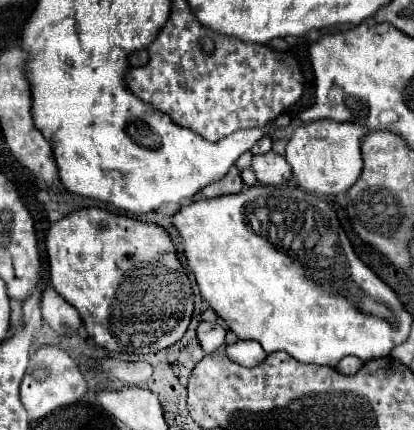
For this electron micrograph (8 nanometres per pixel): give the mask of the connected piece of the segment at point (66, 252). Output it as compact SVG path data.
M81 208L51 224L45 238L51 286L81 314L97 346L109 352L149 354L179 342L191 322L193 290L187 270L177 258L171 234L153 222L141 222L103 208Z

